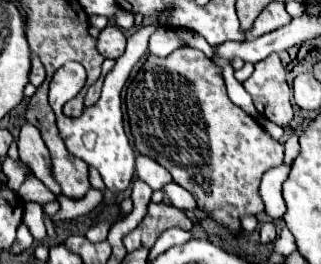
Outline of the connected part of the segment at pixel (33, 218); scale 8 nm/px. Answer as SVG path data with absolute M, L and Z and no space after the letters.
M26 203L24 205L24 223L30 229L30 233L36 237L36 241L46 239L46 227L44 227L44 211L40 203Z

